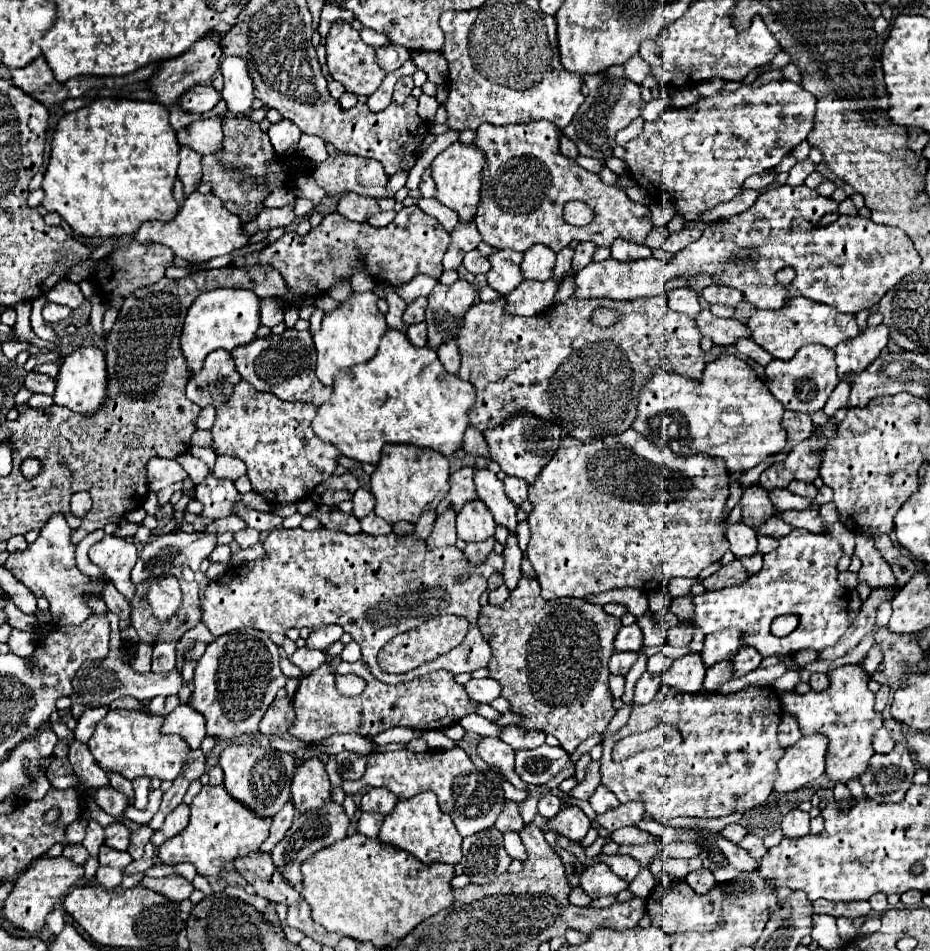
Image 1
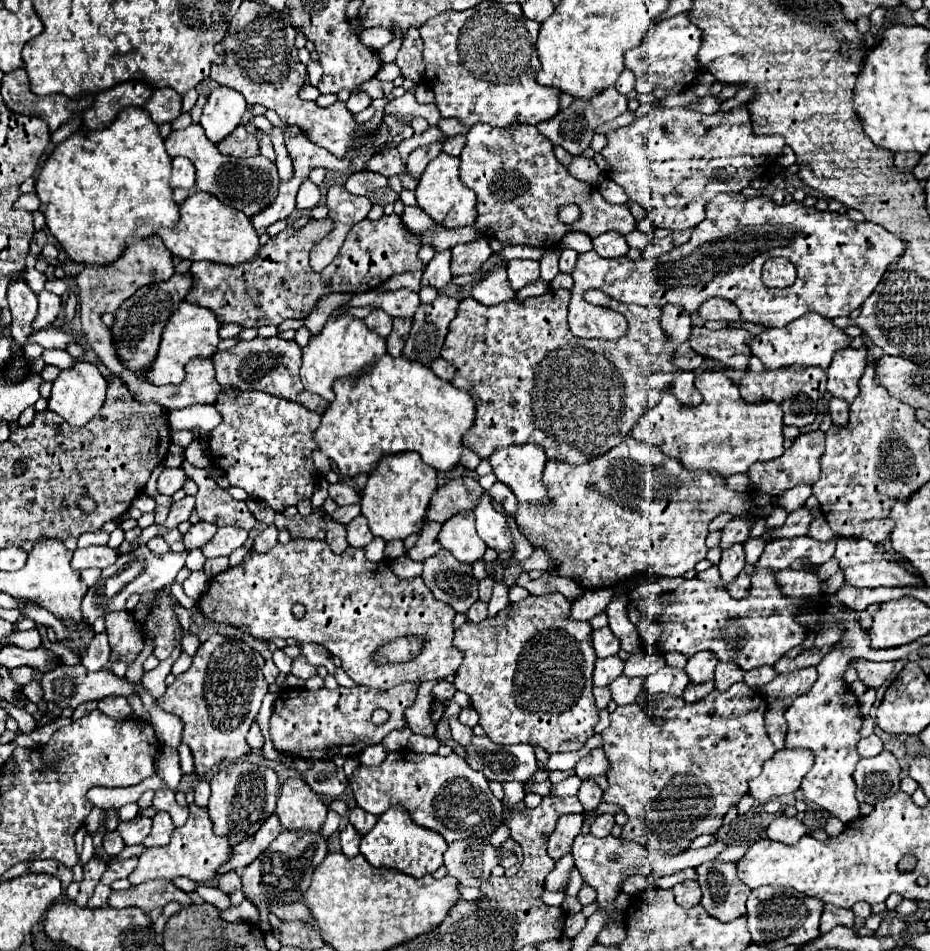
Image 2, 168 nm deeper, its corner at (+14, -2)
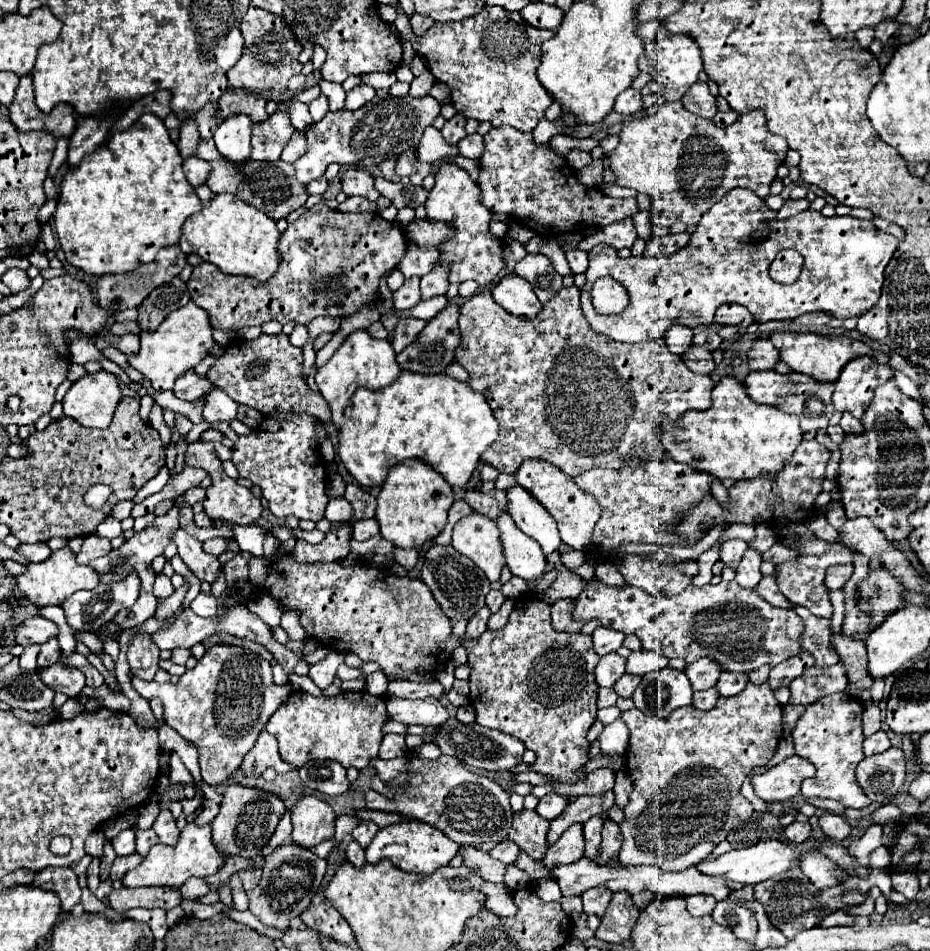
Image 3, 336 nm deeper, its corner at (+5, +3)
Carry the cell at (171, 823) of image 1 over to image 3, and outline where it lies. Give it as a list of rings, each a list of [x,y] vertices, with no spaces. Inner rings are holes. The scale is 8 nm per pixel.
[[[161,809],[159,817],[153,823],[153,829],[155,829],[155,833],[157,833],[157,837],[159,837],[161,843],[165,843],[165,845],[175,845],[177,843],[179,829],[177,829],[175,817],[171,815],[169,809]]]

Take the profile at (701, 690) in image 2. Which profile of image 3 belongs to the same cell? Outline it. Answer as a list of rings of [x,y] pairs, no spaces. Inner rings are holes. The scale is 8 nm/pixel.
[[[711,687],[711,689],[707,689],[707,691],[695,691],[695,693],[693,693],[693,707],[705,711],[705,709],[715,707],[717,699],[719,699],[719,693],[717,693],[715,687]]]

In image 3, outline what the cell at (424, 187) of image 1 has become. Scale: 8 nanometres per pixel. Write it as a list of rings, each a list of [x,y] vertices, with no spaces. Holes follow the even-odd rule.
[[[457,113],[453,119],[449,119],[449,121],[443,125],[441,133],[443,133],[443,137],[445,137],[445,141],[447,141],[449,145],[457,145],[457,143],[467,135],[467,133],[465,133],[465,117]]]

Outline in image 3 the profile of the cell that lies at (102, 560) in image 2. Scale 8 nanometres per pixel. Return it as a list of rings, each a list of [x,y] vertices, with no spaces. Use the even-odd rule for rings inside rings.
[[[97,533],[95,535],[87,535],[87,539],[83,541],[81,551],[77,553],[77,563],[79,565],[89,565],[93,559],[107,555],[111,549],[113,547],[111,547],[111,541],[109,539],[99,537]]]

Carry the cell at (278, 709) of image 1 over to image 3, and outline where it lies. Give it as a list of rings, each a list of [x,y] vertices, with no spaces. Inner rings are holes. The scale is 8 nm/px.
[[[263,731],[255,743],[255,747],[245,755],[241,769],[247,775],[261,775],[267,767],[273,767],[277,773],[287,773],[293,769],[293,765],[287,765],[287,761],[281,759],[277,751],[277,739]]]

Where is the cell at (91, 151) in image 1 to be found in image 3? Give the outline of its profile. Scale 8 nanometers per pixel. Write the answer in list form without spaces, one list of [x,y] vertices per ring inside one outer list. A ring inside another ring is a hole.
[[[145,113],[129,129],[115,131],[91,155],[85,155],[77,167],[71,167],[63,175],[61,195],[53,213],[55,231],[67,261],[93,275],[127,273],[143,263],[145,247],[149,263],[155,259],[161,247],[177,243],[185,219],[197,213],[201,207],[195,189],[187,183],[181,171],[181,163],[183,157],[179,155],[177,145],[169,139],[165,123],[157,115]]]

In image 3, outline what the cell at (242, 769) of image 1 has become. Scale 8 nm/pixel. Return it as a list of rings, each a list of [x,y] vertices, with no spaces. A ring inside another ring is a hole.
[[[229,783],[227,791],[223,793],[221,811],[213,819],[213,839],[223,847],[223,853],[227,855],[261,855],[259,847],[265,847],[267,839],[273,835],[281,815],[285,813],[285,803],[281,797],[255,789],[255,787],[243,787],[239,783]]]

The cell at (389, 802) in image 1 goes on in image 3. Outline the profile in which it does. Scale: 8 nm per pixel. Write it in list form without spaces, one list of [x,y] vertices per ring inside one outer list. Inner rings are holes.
[[[361,821],[361,823],[353,829],[353,839],[355,839],[361,847],[367,847],[367,845],[373,841],[373,837],[375,837],[377,831],[379,831],[379,827],[377,827],[375,823],[371,823],[371,821]]]

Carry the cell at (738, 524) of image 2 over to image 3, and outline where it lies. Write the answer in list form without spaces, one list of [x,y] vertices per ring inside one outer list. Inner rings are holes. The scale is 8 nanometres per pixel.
[[[729,539],[721,545],[721,561],[735,569],[745,549],[747,549],[747,543],[743,539]]]

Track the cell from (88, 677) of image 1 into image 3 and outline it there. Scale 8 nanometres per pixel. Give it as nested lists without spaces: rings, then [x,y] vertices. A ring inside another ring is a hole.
[[[63,663],[41,667],[39,677],[47,687],[51,687],[53,691],[65,693],[67,697],[77,697],[85,687],[83,671],[79,671],[75,667],[67,667]]]

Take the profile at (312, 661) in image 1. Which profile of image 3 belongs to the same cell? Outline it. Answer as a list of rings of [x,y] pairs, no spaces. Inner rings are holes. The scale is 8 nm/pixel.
[[[329,651],[325,659],[317,661],[315,665],[311,665],[309,669],[309,677],[313,679],[313,683],[319,687],[319,689],[325,689],[327,685],[333,683],[333,677],[337,673],[337,667],[343,663],[343,653],[341,651]]]

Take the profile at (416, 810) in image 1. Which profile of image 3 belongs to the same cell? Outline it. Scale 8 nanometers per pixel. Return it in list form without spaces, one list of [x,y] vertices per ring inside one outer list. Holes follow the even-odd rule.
[[[409,819],[409,821],[401,821],[401,823],[383,827],[375,835],[371,845],[365,849],[365,853],[367,853],[367,863],[379,863],[381,859],[389,859],[395,867],[399,867],[403,871],[429,875],[429,873],[435,873],[439,867],[447,865],[457,855],[457,849],[459,849],[459,845],[455,845],[451,839],[447,839],[447,835],[443,835],[443,831],[431,827],[429,823]]]

